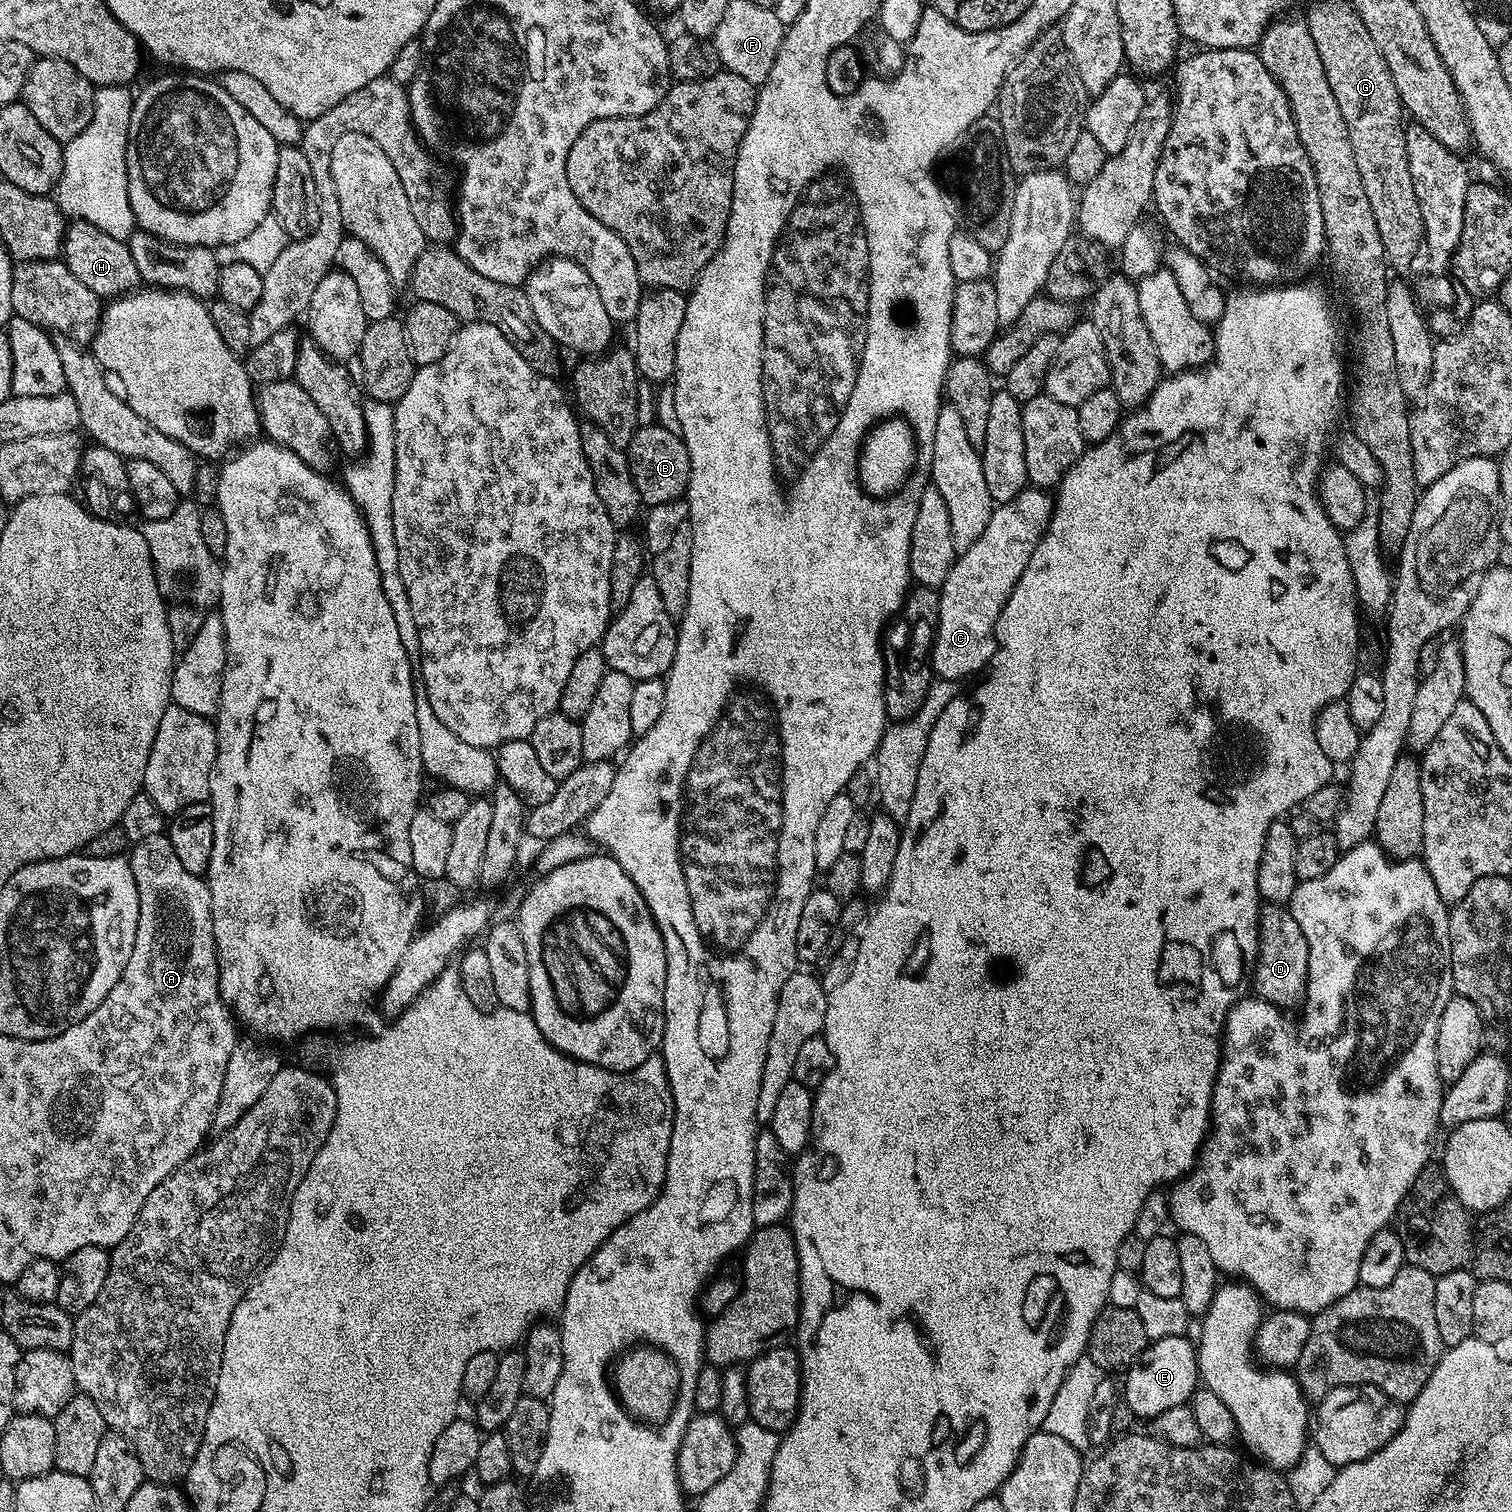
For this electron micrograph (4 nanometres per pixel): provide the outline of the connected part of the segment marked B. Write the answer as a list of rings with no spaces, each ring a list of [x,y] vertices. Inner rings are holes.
[[[660,422],[637,427],[627,449],[628,469],[638,486],[638,494],[645,505],[674,502],[687,493],[690,482],[690,454],[679,431],[663,428]]]

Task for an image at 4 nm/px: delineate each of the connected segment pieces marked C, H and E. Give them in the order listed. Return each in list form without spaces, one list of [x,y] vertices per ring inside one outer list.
[[[1035,486],[1025,487],[1010,502],[993,507],[990,522],[986,522],[986,530],[982,530],[982,538],[957,555],[946,582],[938,589],[940,605],[930,663],[939,679],[960,682],[963,676],[972,676],[975,672],[980,674],[987,669],[996,649],[996,623],[1000,620],[1000,611],[1002,606],[1006,606],[1018,578],[1022,578],[1022,570],[1026,570],[1026,562],[1030,562],[1034,546],[1038,546],[1042,534],[1048,529],[1053,503],[1053,497],[1047,491]]]
[[[75,220],[69,223],[63,241],[62,258],[70,272],[104,300],[127,295],[141,283],[127,241],[113,238],[88,222]]]
[[[1187,1335],[1175,1336],[1174,1338],[1162,1338],[1161,1340],[1153,1340],[1145,1348],[1134,1363],[1128,1365],[1123,1373],[1124,1384],[1122,1380],[1122,1400],[1130,1406],[1137,1418],[1151,1418],[1158,1414],[1163,1414],[1165,1410],[1171,1410],[1174,1406],[1182,1406],[1191,1401],[1195,1394],[1198,1381],[1200,1380],[1200,1371],[1196,1365],[1196,1346],[1195,1343]]]

